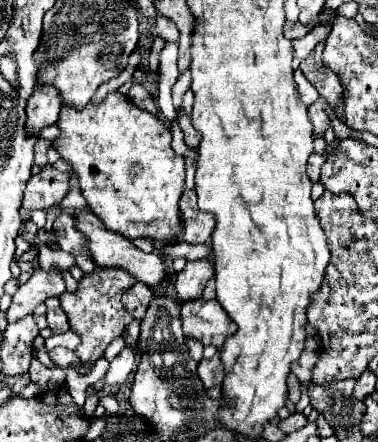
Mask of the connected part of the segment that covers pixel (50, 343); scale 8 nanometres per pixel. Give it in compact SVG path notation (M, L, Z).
M67 331L67 333L59 333L59 335L51 335L47 341L45 341L45 347L47 351L55 349L55 347L67 347L71 351L75 351L81 343L81 337L75 333L75 331Z

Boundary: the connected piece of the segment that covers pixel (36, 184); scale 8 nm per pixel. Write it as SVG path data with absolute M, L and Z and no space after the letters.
M45 165L45 167L41 169L41 173L37 173L37 175L33 175L33 177L29 179L29 183L27 183L27 187L25 187L22 207L36 210L48 209L51 206L59 204L63 197L69 193L69 189L71 189L69 179L71 179L71 173L69 173L69 171L67 171L67 173L61 173L61 171L57 171L53 165Z

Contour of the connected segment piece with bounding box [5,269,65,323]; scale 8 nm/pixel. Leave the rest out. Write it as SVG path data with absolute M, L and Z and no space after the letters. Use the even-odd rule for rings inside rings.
M37 269L29 281L25 285L21 285L17 289L17 293L13 295L13 303L5 313L7 323L19 321L27 315L33 313L33 309L43 303L49 297L59 297L65 291L65 283L61 273L47 273L43 269Z

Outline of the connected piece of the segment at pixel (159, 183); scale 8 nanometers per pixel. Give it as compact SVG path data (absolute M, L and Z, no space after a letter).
M113 91L107 93L101 103L91 101L85 109L63 105L57 127L61 133L53 141L53 149L65 163L71 165L89 209L105 223L105 227L125 235L131 241L137 237L171 239L181 233L179 199L185 185L185 161L173 151L171 131L157 115L139 109L129 95Z

